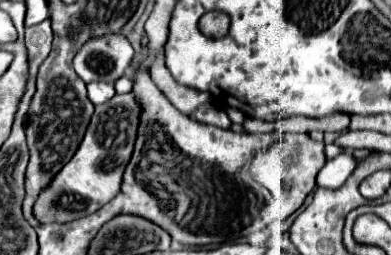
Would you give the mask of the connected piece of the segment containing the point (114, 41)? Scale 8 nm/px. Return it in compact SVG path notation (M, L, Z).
M124 35L90 39L74 57L74 69L84 83L114 83L132 65L134 49Z

